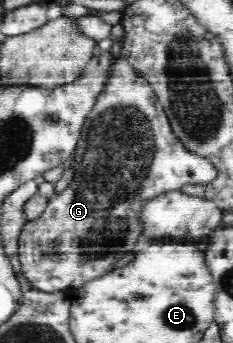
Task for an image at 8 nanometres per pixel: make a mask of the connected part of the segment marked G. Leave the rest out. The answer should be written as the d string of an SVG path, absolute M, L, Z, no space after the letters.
M119 58L113 67L113 80L110 81L108 87L101 94L97 105L92 109L90 116L85 121L81 140L70 162L76 168L76 177L74 177L72 185L68 186L61 194L57 193L47 203L42 215L25 225L19 237L19 249L21 253L18 256L21 258L21 266L25 272L25 276L32 282L34 288L48 293L52 293L52 291L64 291L64 289L70 289L70 287L80 289L83 285L88 284L89 281L97 280L99 277L113 272L116 269L118 259L122 259L126 253L133 251L132 247L136 245L138 239L138 217L140 217L138 211L140 211L142 203L148 197L154 197L158 193L166 193L170 189L181 189L184 185L213 182L217 178L217 170L214 164L207 157L202 157L201 154L194 153L188 149L181 138L173 132L173 126L166 116L162 103L159 101L158 92L154 89L153 83L150 82L150 78L146 78L146 74L142 74L140 70L136 70L134 66L130 65L123 58Z

